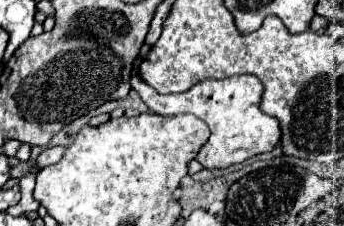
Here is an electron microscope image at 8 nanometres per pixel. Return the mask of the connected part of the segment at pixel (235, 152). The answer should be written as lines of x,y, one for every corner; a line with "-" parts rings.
133,72
131,88
137,90
141,100
155,114
175,116
175,114
187,112
187,114
195,114
197,118
201,118
209,126
209,130
211,130
209,142
205,142
201,146
199,154
197,154
197,160
205,168
227,168
231,164
253,158
261,152
271,152
281,138
279,120
263,114
261,108
259,108
263,86
261,86
257,76
241,74
241,76
223,78
223,80
211,78
211,80
205,80
205,82
197,82
187,92
162,95
157,94
147,82
143,82
137,72

